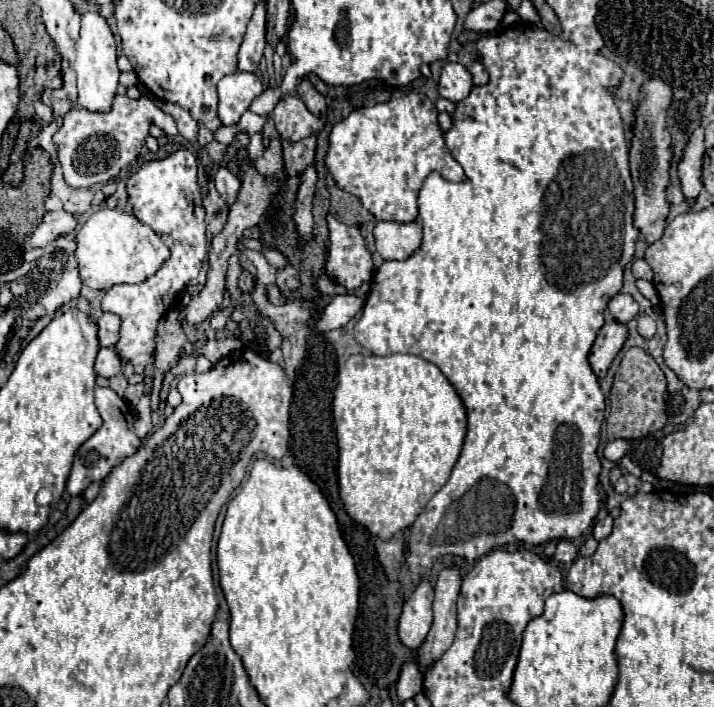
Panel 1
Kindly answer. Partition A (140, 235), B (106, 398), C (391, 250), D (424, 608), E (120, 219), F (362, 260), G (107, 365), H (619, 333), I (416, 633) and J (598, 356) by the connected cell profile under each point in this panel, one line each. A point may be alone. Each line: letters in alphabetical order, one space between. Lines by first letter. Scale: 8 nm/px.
A E
B
C
D I
F
G
H J

